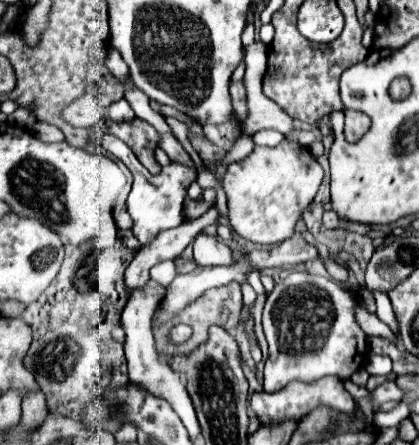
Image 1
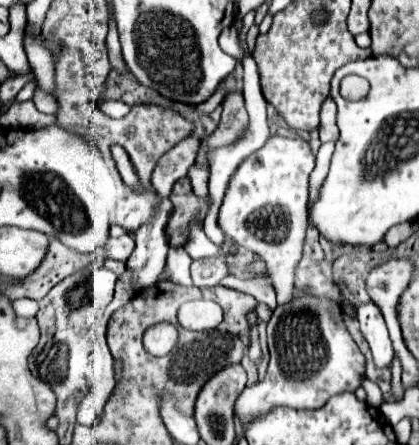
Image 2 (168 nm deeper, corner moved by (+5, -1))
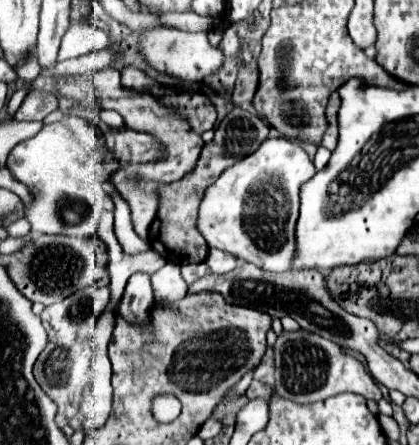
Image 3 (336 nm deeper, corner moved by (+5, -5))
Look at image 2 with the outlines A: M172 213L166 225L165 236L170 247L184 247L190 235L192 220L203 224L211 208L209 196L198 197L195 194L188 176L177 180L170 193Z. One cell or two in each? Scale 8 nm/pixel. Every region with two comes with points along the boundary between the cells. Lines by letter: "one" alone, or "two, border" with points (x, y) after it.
A: one

